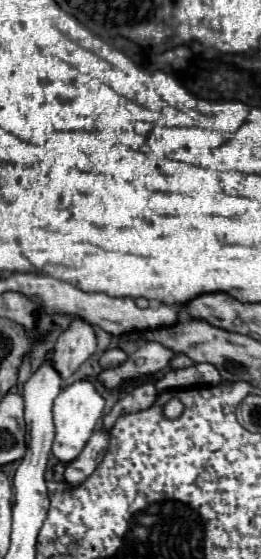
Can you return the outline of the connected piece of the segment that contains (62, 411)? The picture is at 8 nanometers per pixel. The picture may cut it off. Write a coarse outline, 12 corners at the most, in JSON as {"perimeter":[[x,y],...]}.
{"perimeter":[[92,381],[54,401],[52,453],[74,461],[96,429],[104,399]]}

